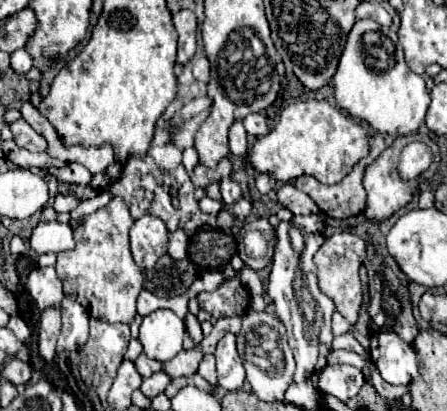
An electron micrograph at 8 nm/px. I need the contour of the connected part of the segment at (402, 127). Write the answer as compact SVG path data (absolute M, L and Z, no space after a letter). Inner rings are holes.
M361 19L353 25L353 29L347 37L345 53L341 55L337 73L333 75L337 105L343 107L345 111L349 111L351 117L367 121L371 127L375 127L381 133L411 135L419 129L421 121L425 119L427 107L431 103L425 79L407 67L407 63L403 59L403 49L399 45L395 45L395 65L393 67L389 67L387 71L367 67L363 61L363 43L361 43L361 37L367 31L385 31L387 33L387 29L383 29L373 19Z

